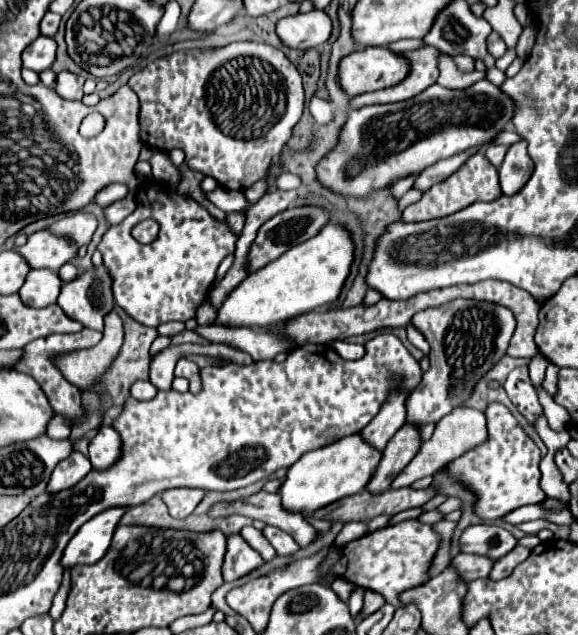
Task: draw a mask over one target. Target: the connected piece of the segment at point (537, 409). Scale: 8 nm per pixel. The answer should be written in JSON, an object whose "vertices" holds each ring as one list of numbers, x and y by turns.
{"vertices":[[519,366,507,376,505,392,513,402,513,406,529,420,531,426,535,426,537,416,543,414,543,406,537,400,537,392,529,380,527,366]]}

